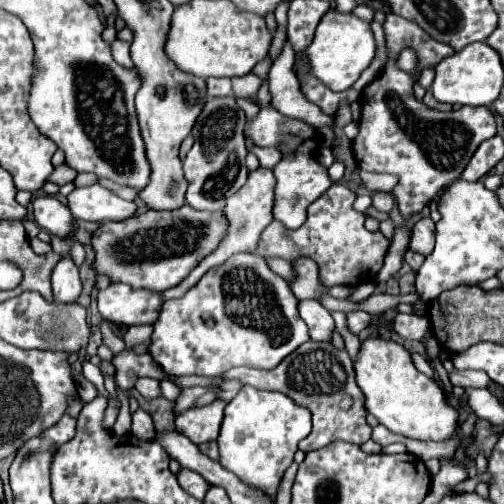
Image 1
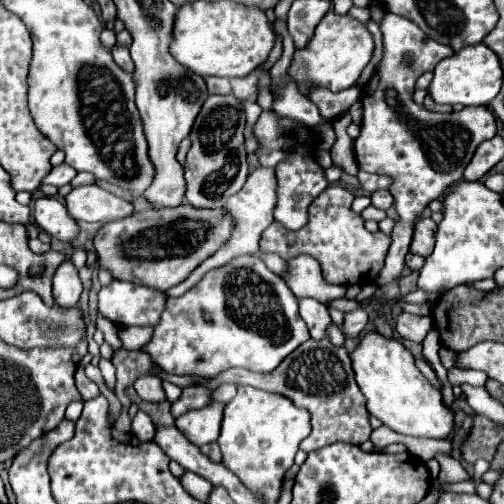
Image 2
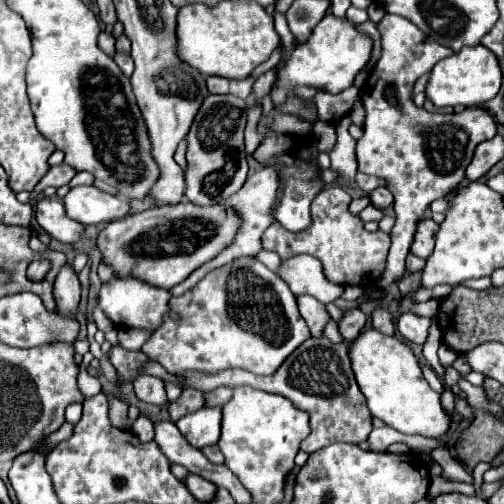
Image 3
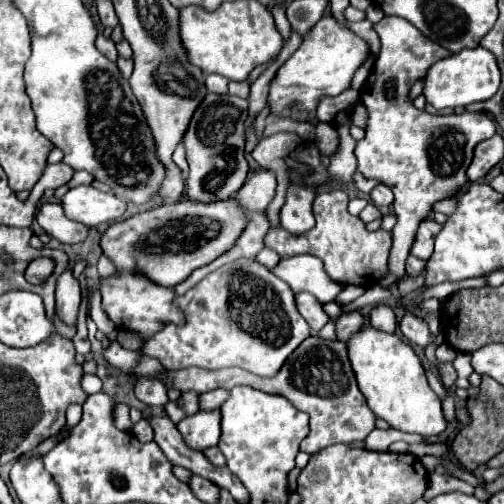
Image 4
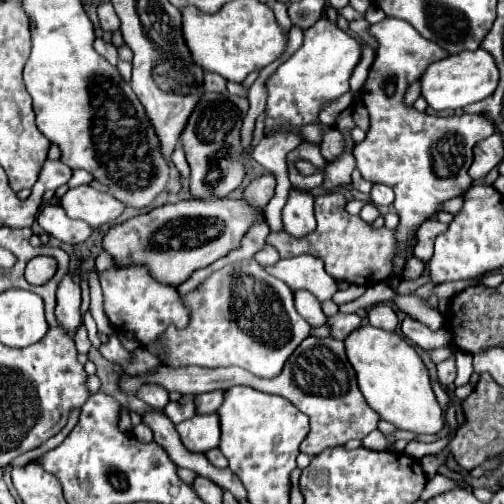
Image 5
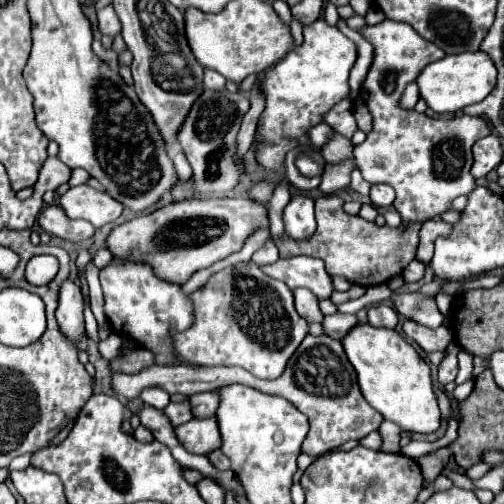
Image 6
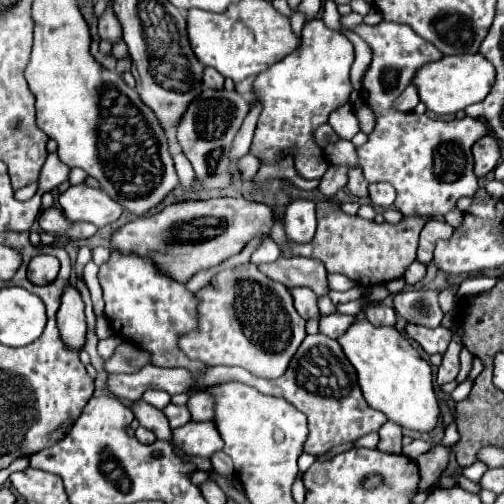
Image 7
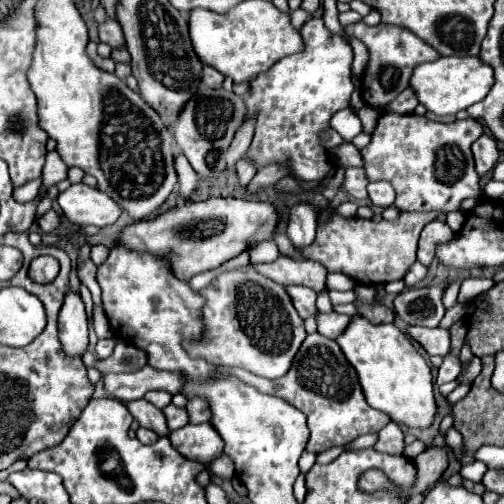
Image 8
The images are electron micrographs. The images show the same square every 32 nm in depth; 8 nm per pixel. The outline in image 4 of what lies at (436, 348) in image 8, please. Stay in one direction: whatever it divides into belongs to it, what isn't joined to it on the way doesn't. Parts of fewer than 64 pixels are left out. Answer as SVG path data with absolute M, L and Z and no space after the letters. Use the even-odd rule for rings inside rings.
M406 314L406 316L402 318L400 330L402 330L402 334L404 334L410 342L414 342L414 344L422 346L422 348L426 348L430 343L441 343L441 339L446 339L443 332L440 332L437 336L432 336L428 324L426 324L424 320L412 316L412 314Z

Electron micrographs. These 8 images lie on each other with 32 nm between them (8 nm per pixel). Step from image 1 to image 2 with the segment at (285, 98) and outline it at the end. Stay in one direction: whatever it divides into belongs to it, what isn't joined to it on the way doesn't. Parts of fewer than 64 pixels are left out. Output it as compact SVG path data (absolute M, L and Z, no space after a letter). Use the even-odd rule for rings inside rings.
M276 18L274 28L282 36L284 52L282 52L282 58L270 70L270 74L272 74L272 92L278 92L278 98L274 100L272 108L280 116L290 116L290 118L294 118L294 120L298 120L302 124L316 126L316 124L324 122L324 118L320 116L316 104L312 104L306 96L302 96L296 90L296 84L286 74L286 70L290 66L290 60L292 60L292 54L296 50L294 48L294 40L292 40L292 36L290 36L284 20Z

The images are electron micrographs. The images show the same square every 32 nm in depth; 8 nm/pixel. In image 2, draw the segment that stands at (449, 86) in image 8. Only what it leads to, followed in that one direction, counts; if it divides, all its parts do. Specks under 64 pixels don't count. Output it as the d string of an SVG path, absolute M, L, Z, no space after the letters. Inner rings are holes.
M484 44L462 48L458 54L444 58L434 68L434 78L428 86L428 94L436 104L460 104L460 106L486 106L496 98L502 86L502 68L498 56Z

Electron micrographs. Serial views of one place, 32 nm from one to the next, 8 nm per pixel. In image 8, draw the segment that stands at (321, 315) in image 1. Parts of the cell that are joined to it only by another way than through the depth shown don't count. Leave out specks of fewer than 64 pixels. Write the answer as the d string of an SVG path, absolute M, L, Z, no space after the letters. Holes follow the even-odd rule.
M286 286L286 292L292 298L294 308L298 310L298 314L302 318L318 314L318 310L316 310L316 292L312 288L306 288L306 286Z

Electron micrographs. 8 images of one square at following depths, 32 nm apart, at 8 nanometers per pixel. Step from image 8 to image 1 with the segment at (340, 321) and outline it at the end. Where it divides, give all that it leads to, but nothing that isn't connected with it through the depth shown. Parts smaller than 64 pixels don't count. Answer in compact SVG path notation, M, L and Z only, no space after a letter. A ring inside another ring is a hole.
M354 310L346 314L346 326L352 334L360 334L368 326L368 322L370 322L370 314L364 310Z

